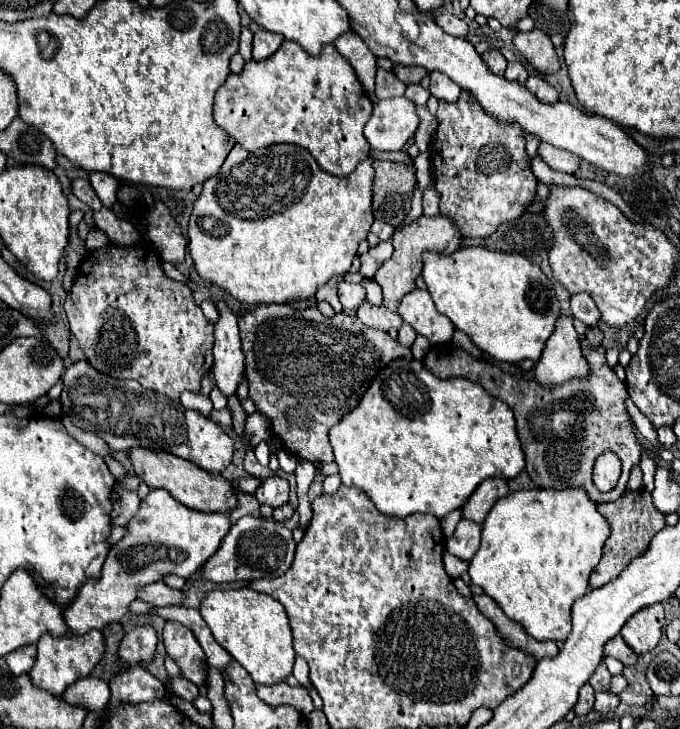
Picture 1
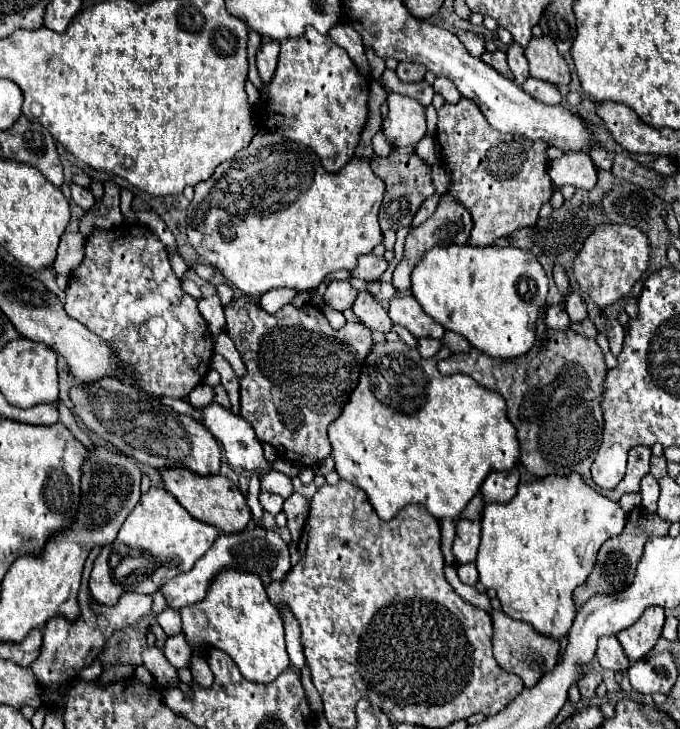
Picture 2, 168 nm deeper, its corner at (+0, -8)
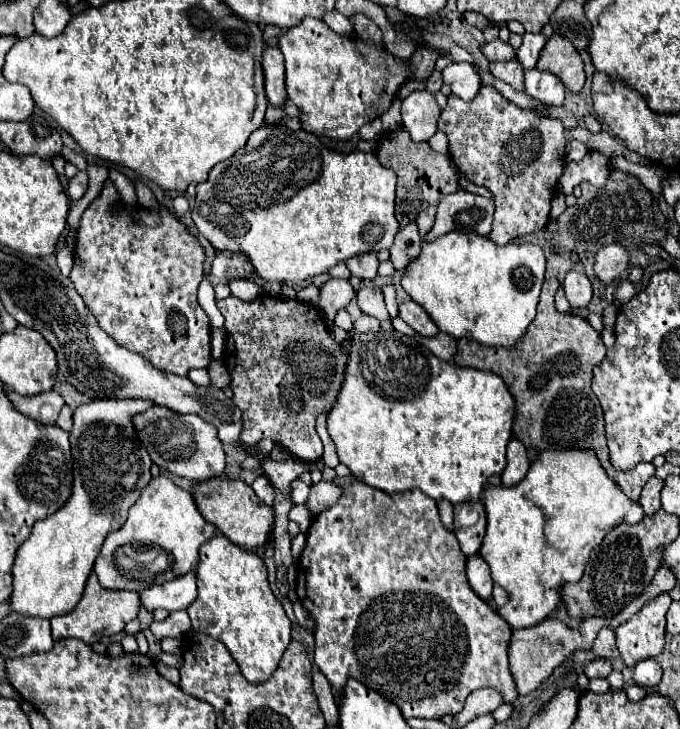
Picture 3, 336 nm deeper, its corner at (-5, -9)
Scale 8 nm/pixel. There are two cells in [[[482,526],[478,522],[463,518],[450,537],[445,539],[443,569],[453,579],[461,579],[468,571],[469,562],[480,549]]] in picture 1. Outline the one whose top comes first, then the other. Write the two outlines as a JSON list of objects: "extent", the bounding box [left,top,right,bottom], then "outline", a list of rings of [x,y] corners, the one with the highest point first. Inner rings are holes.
[{"extent":[445,518,482,563],"outline":[[[463,518],[450,537],[445,539],[445,551],[469,563],[480,549],[482,526],[478,522]]]},{"extent":[443,551,469,579],"outline":[[[445,551],[443,554],[443,569],[446,570],[448,576],[453,579],[461,579],[461,576],[468,571],[469,563],[466,563],[456,556],[450,555],[449,552]]]}]

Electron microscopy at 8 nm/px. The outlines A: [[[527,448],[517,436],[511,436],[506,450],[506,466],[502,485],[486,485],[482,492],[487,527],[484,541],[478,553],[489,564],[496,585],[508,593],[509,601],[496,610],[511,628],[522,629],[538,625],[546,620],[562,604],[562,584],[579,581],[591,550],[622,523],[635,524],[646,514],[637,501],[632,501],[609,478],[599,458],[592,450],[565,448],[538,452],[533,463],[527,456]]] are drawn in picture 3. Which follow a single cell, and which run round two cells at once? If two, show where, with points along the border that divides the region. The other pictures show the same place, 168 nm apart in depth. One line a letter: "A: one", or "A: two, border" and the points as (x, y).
A: two, border (530, 463), (524, 476), (515, 484), (502, 484)

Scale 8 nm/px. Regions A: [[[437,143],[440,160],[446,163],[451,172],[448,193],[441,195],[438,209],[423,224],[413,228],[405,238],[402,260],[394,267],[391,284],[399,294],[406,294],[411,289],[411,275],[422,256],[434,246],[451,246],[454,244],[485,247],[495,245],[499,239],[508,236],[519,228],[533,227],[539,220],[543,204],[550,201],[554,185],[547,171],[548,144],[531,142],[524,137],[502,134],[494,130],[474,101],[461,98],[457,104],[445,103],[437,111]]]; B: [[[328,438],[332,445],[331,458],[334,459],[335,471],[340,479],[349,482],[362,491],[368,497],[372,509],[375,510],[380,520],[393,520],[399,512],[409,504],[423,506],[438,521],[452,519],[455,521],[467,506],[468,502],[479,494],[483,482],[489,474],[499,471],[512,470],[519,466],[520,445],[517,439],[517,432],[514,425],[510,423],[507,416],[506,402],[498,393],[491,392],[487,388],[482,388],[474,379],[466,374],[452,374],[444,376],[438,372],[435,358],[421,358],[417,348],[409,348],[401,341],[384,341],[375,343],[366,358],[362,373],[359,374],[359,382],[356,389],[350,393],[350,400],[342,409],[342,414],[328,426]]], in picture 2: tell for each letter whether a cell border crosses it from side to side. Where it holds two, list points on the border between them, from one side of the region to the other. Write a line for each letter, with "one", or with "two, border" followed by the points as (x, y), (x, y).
A: two, border (448, 193), (463, 206), (472, 220), (472, 226), (467, 239), (468, 242)
B: one

